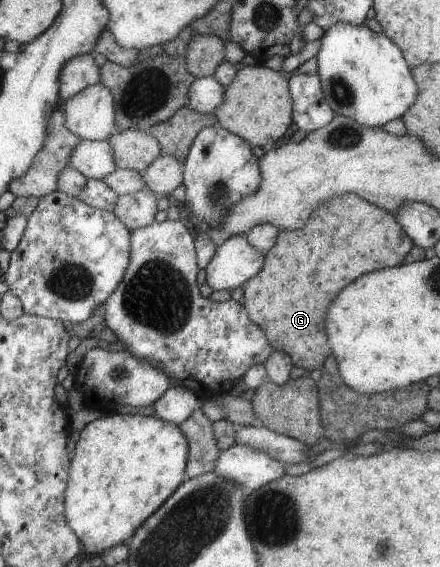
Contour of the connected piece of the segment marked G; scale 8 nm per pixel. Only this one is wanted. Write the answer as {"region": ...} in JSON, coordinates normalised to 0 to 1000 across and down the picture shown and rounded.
{"region":[[[809,342],[755,349],[741,363],[714,370],[705,399],[664,409],[645,406],[636,413],[627,434],[605,448],[595,483],[582,483],[545,504],[555,515],[550,536],[566,550],[566,563],[577,561],[573,566],[614,589],[623,619],[641,614],[655,621],[666,646],[705,656],[734,653],[741,631],[750,631],[750,614],[741,614],[750,610],[741,550],[773,508],[832,480],[914,467],[943,432],[884,372]]]}

